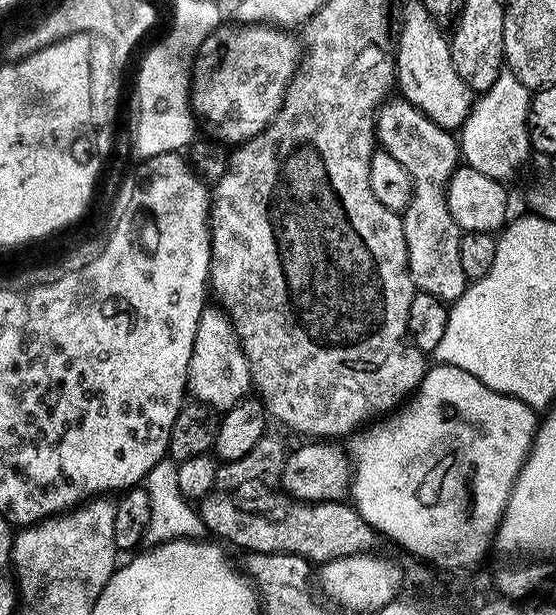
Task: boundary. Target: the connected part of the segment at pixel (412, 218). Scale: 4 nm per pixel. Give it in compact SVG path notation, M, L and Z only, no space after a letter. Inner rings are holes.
M400 97L393 98L382 102L376 112L375 139L380 150L386 151L403 165L413 185L419 184L421 179L421 203L410 201L403 210L401 221L407 237L409 272L417 291L452 301L459 298L467 286L462 262L459 261L463 232L455 217L451 217L451 209L445 200L449 178L459 166L459 143L454 132L444 131L435 125L435 121L415 109L415 105Z

